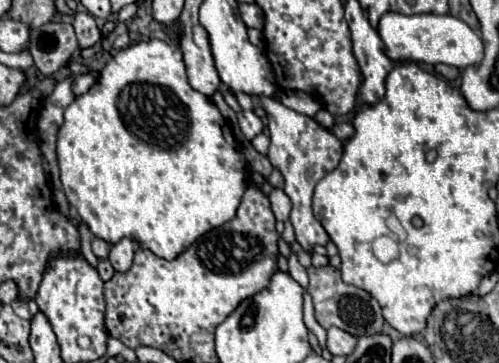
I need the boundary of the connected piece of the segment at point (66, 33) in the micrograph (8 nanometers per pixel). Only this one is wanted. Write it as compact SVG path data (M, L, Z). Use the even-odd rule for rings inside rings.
M46 23L32 29L30 55L42 75L50 77L68 63L78 41L70 23Z

